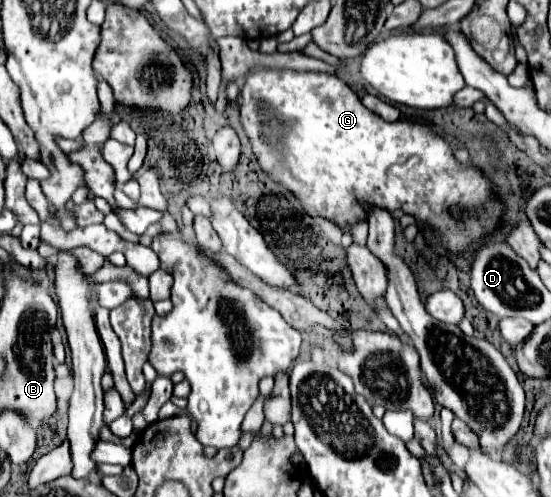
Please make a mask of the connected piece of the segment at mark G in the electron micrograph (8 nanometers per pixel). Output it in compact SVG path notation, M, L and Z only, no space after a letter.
M250 69L240 89L242 125L250 139L252 151L262 169L274 173L282 183L310 205L320 217L336 225L356 223L366 219L358 201L366 201L388 209L414 215L418 221L438 227L442 241L460 251L468 243L488 235L496 229L504 205L492 199L492 185L472 165L460 165L444 139L434 135L428 127L394 121L388 123L376 113L368 111L358 95L336 75L292 69Z

